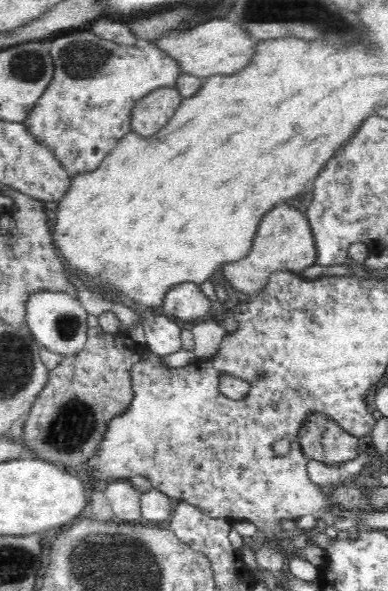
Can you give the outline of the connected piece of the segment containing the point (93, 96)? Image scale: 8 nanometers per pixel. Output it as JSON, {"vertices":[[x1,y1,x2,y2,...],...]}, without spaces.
{"vertices":[[74,32,56,38,52,42,50,56,54,60,54,80,50,81,50,86,21,122,26,131,53,154,53,158,71,177,94,172,118,141,131,131,131,108,139,98,160,87,174,87,176,79,182,75,175,60,154,47,152,42,140,46,119,45,100,39,92,32]]}

